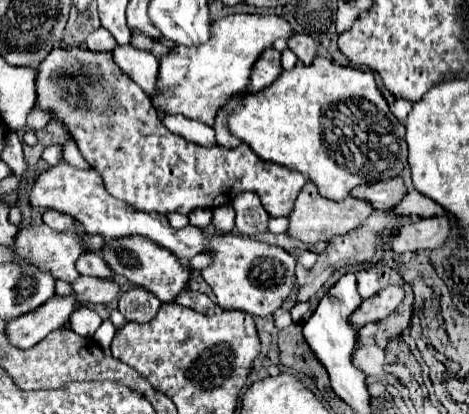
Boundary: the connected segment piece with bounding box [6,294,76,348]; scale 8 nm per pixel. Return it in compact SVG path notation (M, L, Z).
M52 296L42 308L36 308L34 312L28 312L26 316L18 316L18 320L12 320L8 324L8 336L10 342L18 348L30 348L38 344L44 336L50 332L62 328L70 314L76 308L74 296Z

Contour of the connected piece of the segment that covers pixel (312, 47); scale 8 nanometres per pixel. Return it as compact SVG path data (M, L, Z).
M310 34L292 36L288 40L288 46L304 64L312 64L312 60L318 56L318 40Z

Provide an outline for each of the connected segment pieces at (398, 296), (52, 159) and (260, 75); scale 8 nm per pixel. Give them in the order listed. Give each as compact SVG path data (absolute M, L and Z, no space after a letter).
M388 286L388 288L380 290L376 296L364 300L360 304L360 308L354 312L354 316L352 316L354 326L362 328L368 322L384 320L388 314L392 314L400 306L402 300L404 300L402 286Z
M50 146L44 150L44 160L50 164L50 166L56 166L60 164L64 158L62 158L62 146Z
M270 48L270 50L266 50L266 52L262 54L262 60L258 60L258 64L254 66L254 72L252 72L248 90L260 92L260 90L268 88L280 74L282 74L280 52L274 50L274 48Z

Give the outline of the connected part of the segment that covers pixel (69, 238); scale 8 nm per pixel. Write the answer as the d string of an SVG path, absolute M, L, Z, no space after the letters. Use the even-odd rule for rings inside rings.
M76 220L76 226L78 228L66 230L66 232L56 232L56 230L44 228L44 226L22 228L16 238L16 252L18 252L16 262L30 262L34 266L40 266L40 268L52 272L56 280L66 280L72 284L78 278L78 270L74 268L74 262L80 256L82 242L84 242L84 230L82 230L84 226L78 220Z

